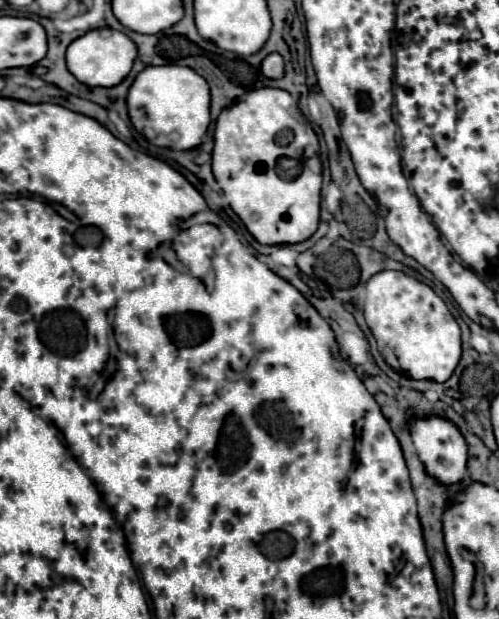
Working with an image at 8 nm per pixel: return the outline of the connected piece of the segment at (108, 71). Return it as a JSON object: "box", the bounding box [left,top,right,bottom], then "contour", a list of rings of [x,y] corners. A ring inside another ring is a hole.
{"box":[66,29,138,87],"contour":[[[92,29],[70,43],[66,51],[66,63],[70,73],[88,87],[116,87],[130,73],[136,55],[138,55],[136,43],[122,31]]]}

